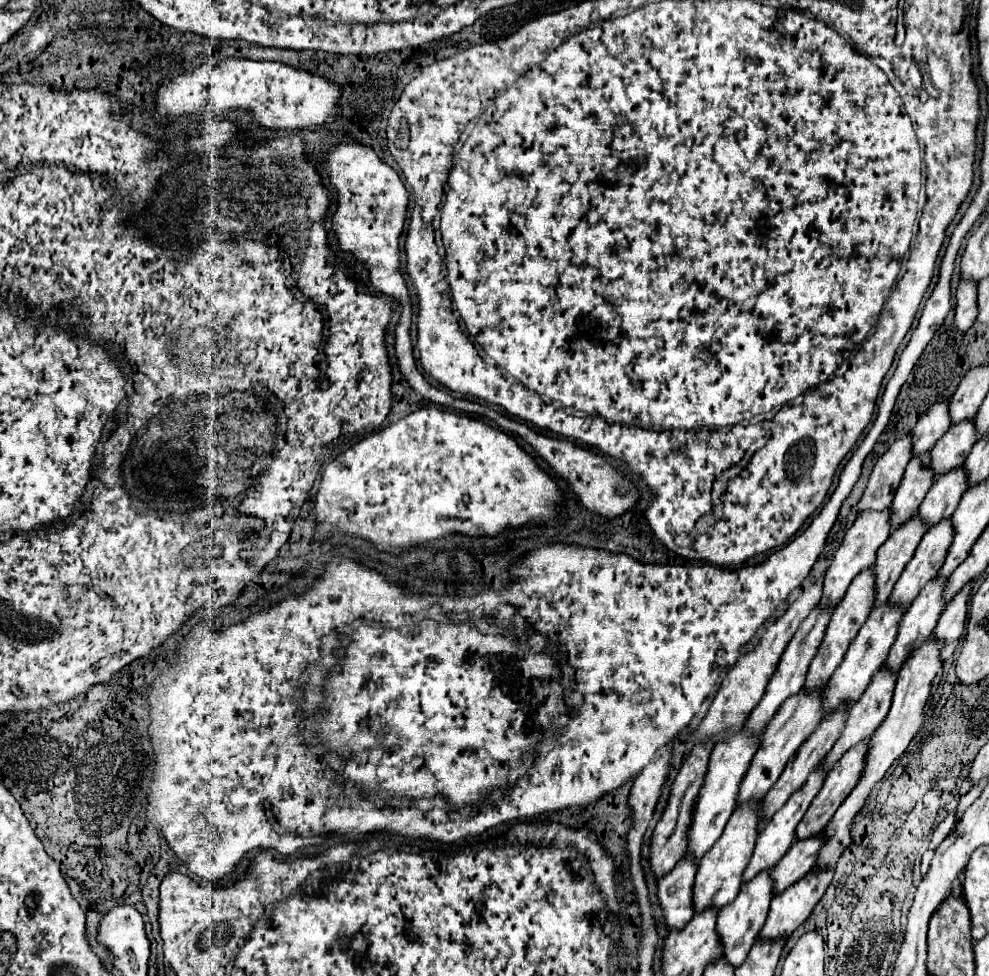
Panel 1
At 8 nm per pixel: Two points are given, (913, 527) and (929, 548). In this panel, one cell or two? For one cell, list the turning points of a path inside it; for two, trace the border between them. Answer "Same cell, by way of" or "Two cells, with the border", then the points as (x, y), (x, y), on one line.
Two cells, with the border (890, 599), (897, 580), (901, 577), (907, 564), (913, 559), (915, 550), (921, 543), (923, 536), (927, 533), (928, 527)

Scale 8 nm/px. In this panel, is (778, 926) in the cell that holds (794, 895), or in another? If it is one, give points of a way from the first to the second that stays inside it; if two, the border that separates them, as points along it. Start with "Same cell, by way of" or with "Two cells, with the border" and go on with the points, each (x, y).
Same cell, by way of (792, 907)

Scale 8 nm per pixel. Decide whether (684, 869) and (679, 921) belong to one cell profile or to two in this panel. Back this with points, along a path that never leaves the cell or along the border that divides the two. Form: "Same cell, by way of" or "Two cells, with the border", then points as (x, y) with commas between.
Same cell, by way of (663, 888), (668, 903)

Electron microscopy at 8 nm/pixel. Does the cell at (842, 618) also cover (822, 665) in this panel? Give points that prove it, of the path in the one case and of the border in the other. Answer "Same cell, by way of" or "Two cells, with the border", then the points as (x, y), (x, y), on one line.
Same cell, by way of (826, 643)

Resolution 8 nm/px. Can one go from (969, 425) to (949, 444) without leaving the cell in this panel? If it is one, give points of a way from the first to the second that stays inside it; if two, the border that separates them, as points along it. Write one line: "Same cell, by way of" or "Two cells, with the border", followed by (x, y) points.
Same cell, by way of (962, 439)

